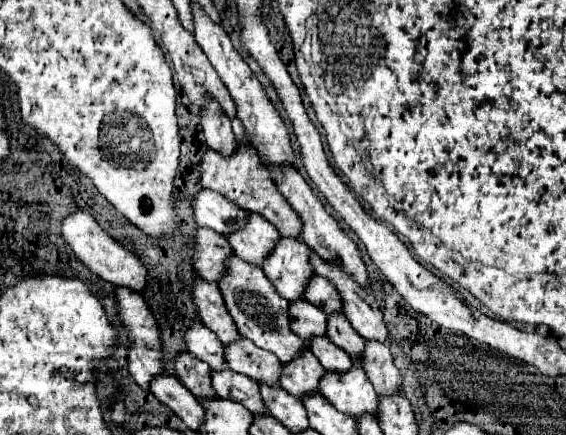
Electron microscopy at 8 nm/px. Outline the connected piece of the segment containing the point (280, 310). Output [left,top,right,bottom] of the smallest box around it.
[218,254,310,364]

